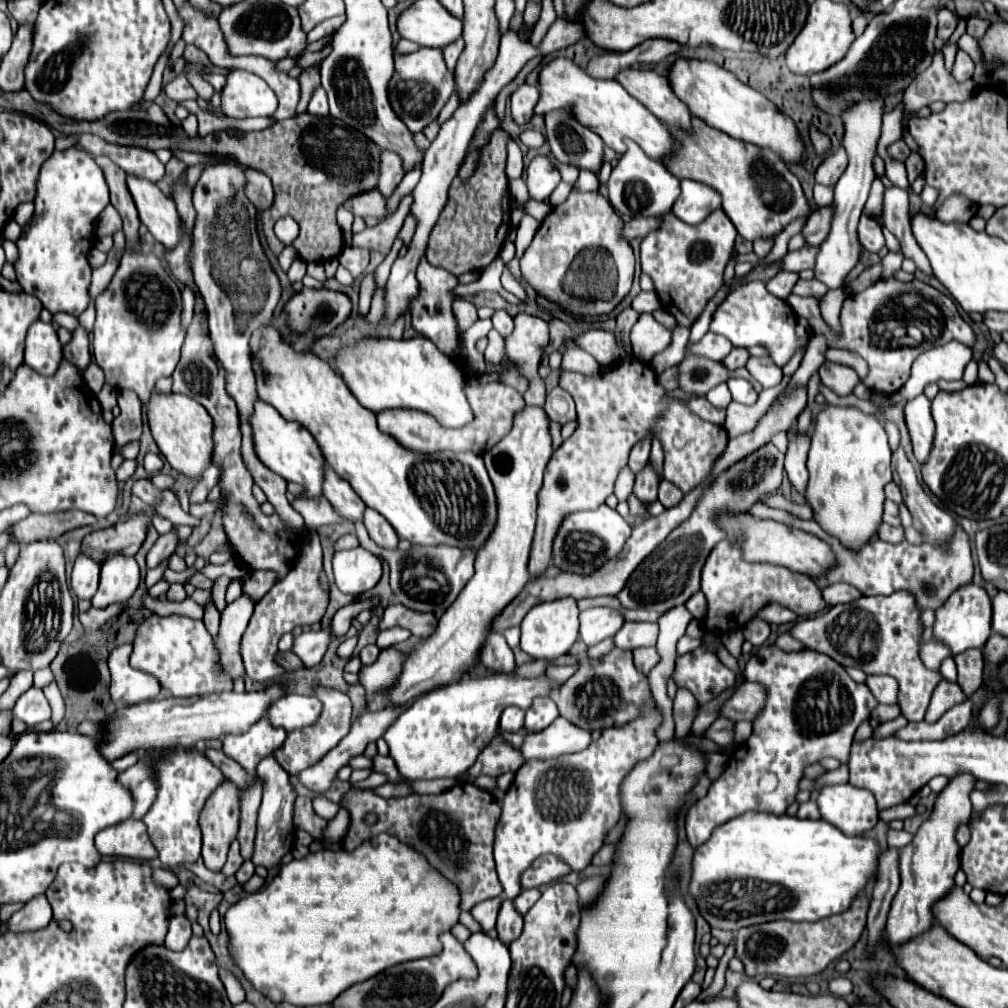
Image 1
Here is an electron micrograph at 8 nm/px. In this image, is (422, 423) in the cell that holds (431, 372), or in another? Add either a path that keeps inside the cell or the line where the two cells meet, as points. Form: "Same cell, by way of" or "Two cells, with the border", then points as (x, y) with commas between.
Two cells, with the border (385, 410), (420, 410), (425, 414), (430, 414), (441, 426), (450, 429), (457, 429), (462, 427)

